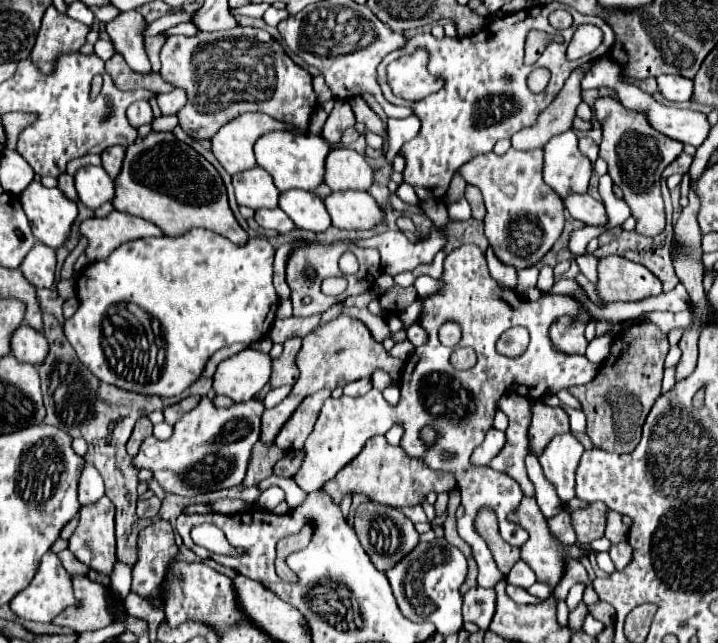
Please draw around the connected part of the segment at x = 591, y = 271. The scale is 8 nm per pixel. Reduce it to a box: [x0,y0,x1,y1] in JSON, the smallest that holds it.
[575,254,599,284]

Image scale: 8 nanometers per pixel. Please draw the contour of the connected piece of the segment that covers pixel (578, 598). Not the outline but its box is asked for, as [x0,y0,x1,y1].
[566,583,585,612]

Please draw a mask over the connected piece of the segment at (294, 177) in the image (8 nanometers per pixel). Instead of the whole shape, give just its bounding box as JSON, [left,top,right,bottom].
[254,132,330,192]

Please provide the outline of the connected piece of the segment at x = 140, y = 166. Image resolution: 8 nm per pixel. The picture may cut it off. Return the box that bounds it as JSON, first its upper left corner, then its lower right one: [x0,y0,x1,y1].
[112,132,248,246]

